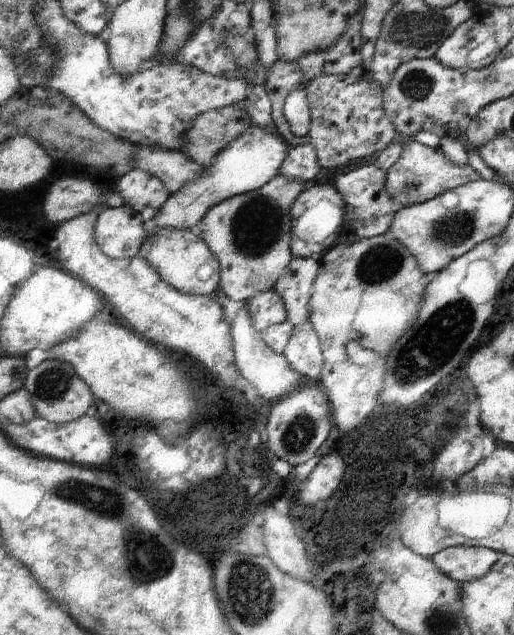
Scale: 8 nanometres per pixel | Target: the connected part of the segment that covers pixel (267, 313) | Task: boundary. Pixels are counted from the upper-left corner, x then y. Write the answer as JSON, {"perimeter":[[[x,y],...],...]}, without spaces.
{"perimeter":[[[273,289],[258,293],[247,300],[247,310],[253,320],[254,328],[263,332],[269,326],[285,323],[287,312],[277,292]]]}

